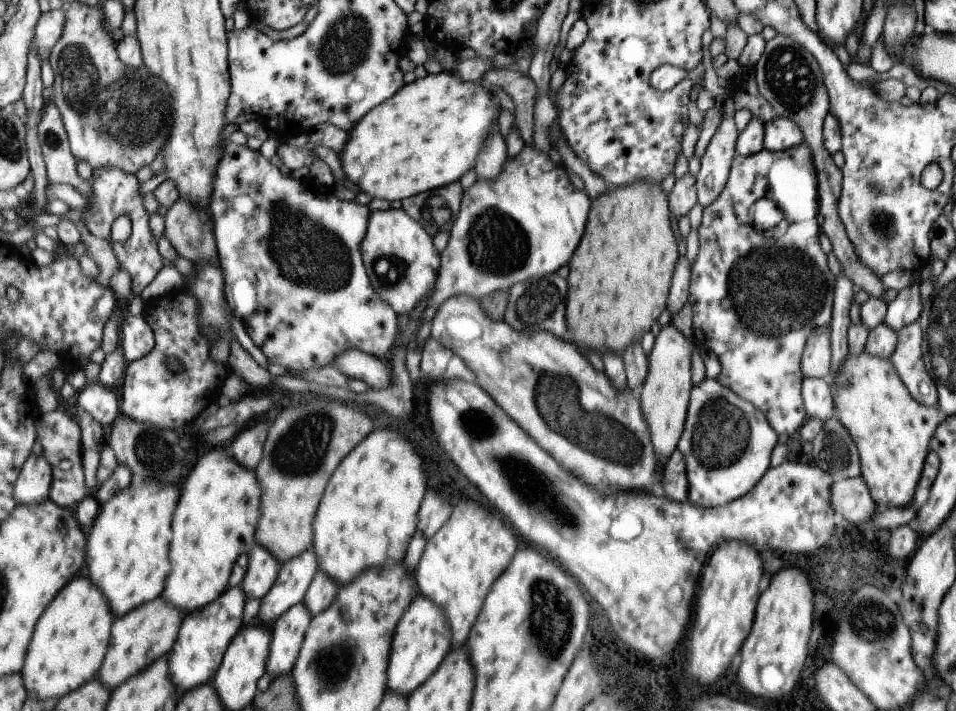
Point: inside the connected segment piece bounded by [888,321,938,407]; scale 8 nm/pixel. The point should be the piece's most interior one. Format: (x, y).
(907, 357)

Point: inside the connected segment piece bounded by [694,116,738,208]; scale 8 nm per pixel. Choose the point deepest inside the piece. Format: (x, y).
(715, 162)

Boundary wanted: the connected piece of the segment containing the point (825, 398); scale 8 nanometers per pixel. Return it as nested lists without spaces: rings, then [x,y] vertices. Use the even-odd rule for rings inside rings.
[[[802,377],[800,395],[807,416],[823,422],[833,417],[834,392],[828,379]]]

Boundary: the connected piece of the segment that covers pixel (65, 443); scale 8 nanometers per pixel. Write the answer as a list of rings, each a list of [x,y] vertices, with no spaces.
[[[54,410],[41,415],[38,426],[40,442],[43,446],[43,455],[51,463],[53,469],[53,482],[50,498],[59,506],[73,509],[89,494],[91,490],[86,483],[85,469],[83,468],[83,455],[85,448],[82,442],[82,428],[79,420],[71,418],[65,410]]]

